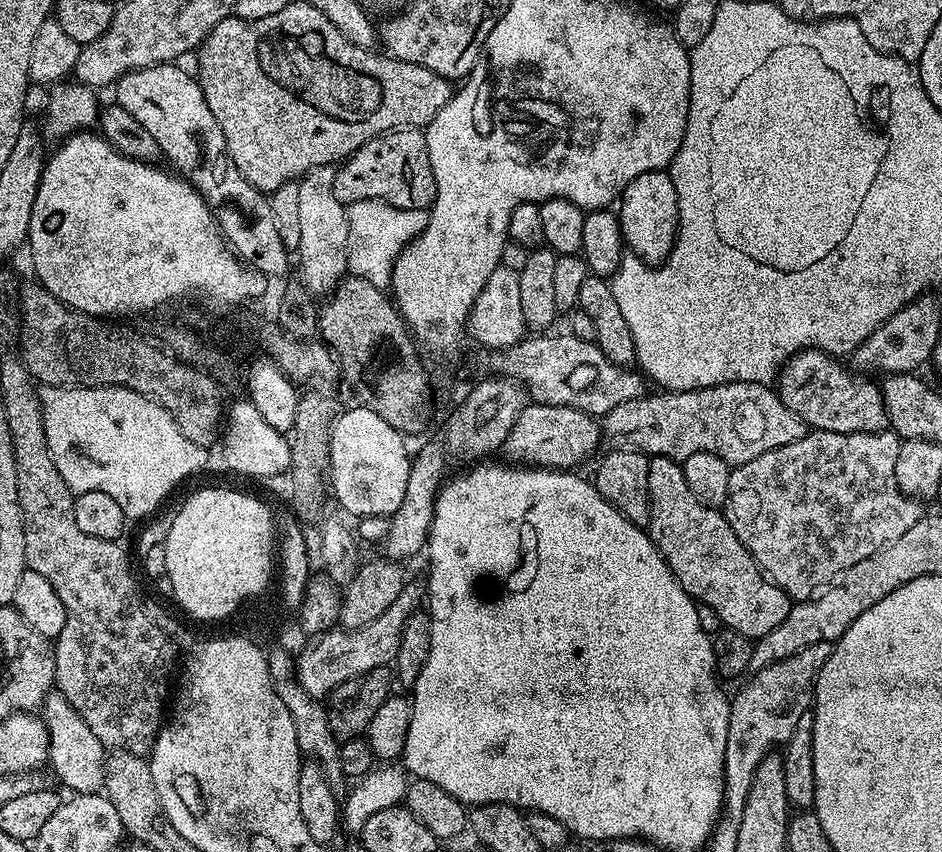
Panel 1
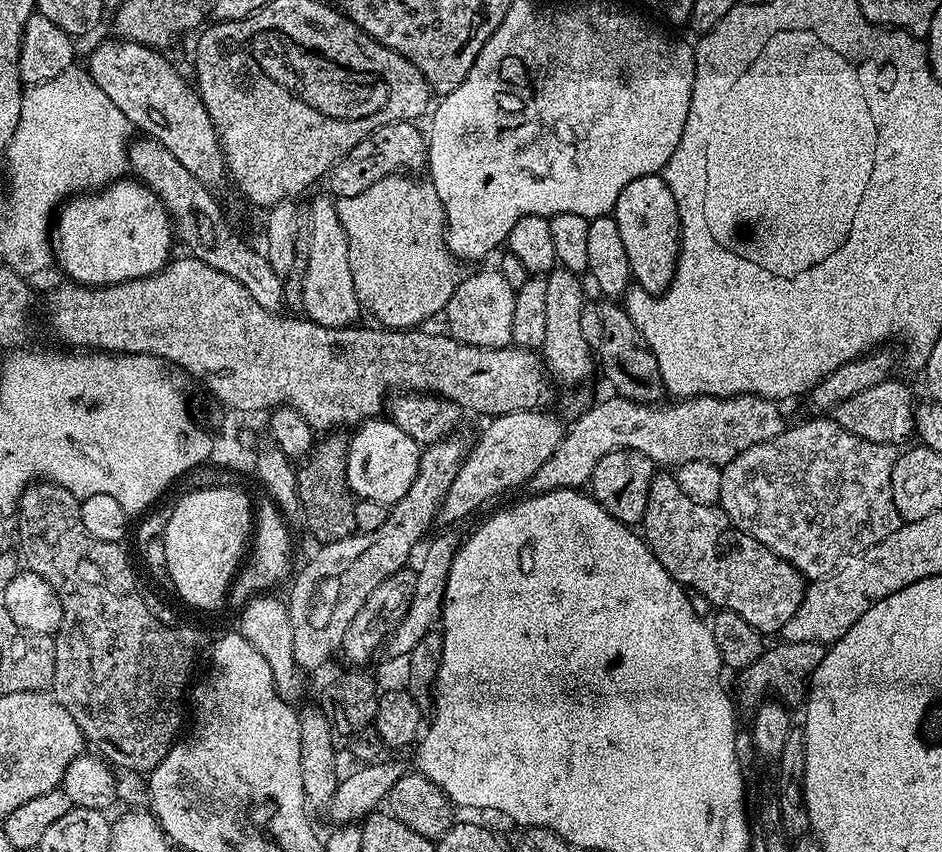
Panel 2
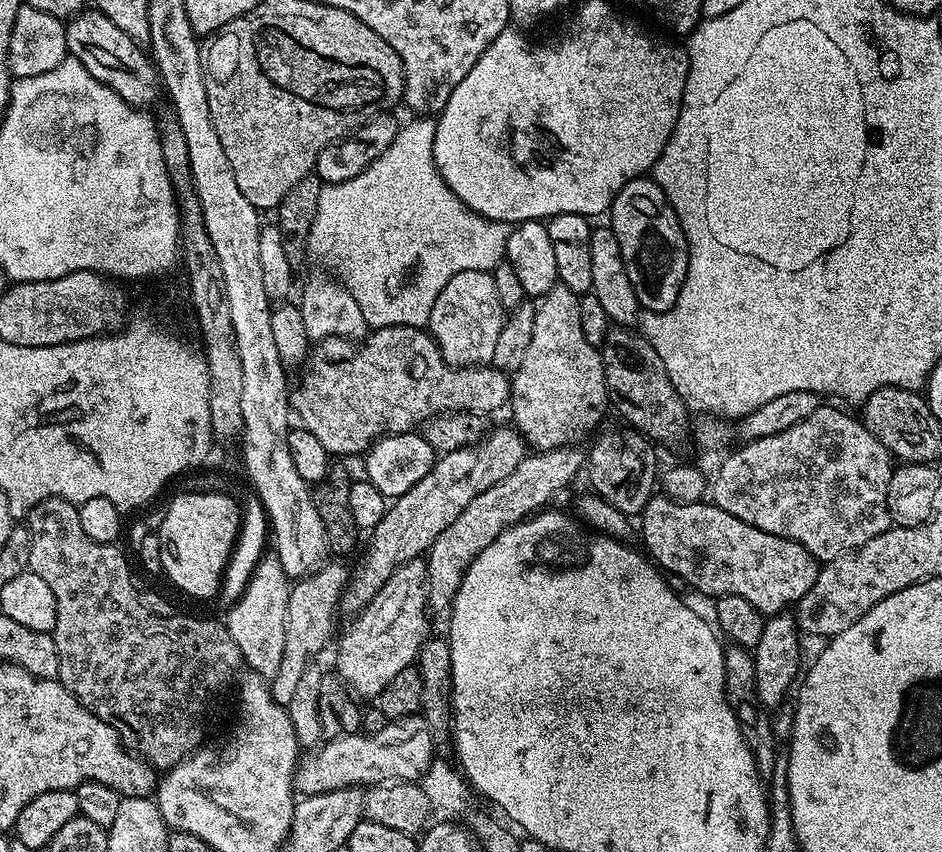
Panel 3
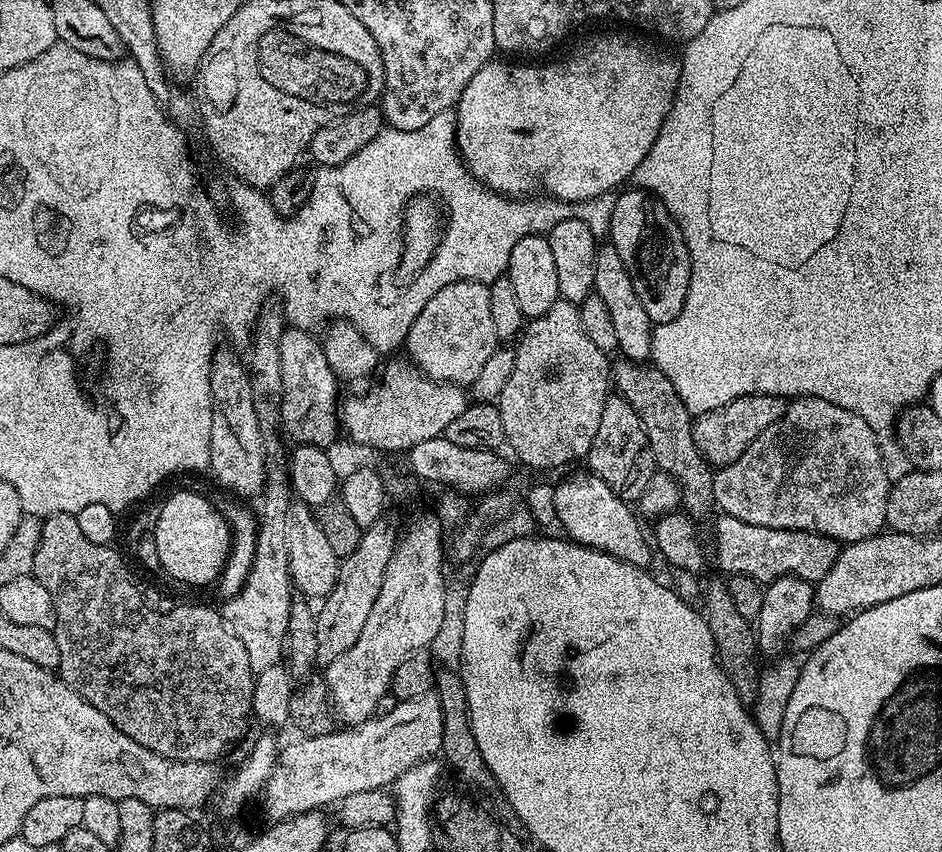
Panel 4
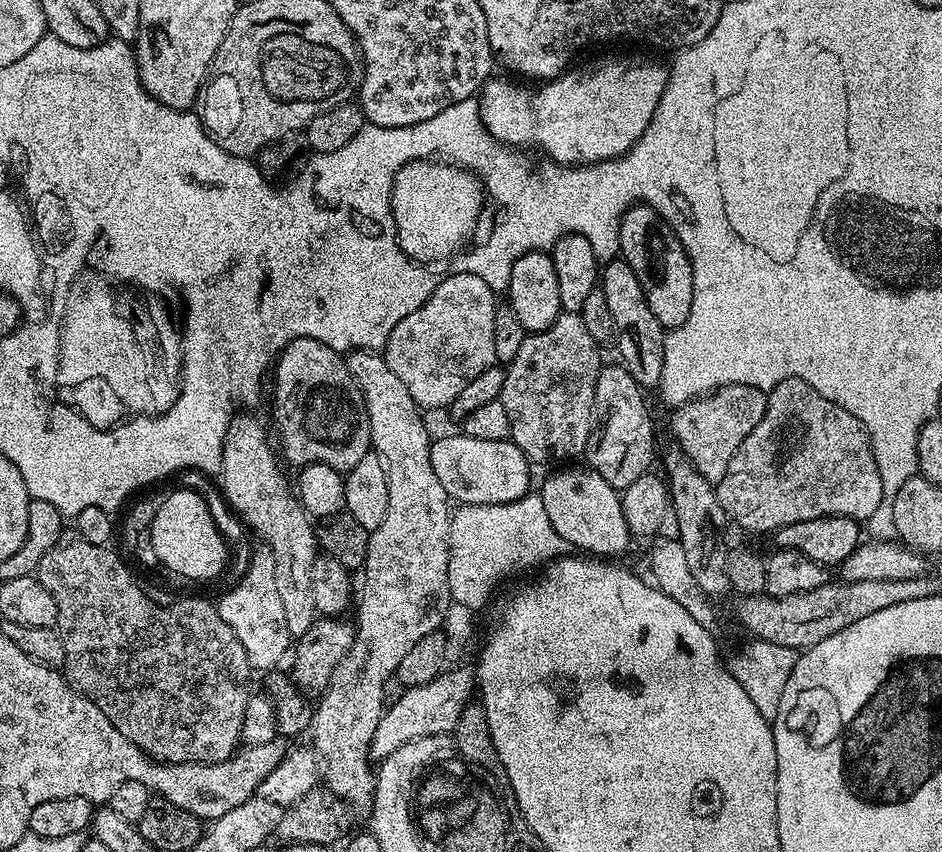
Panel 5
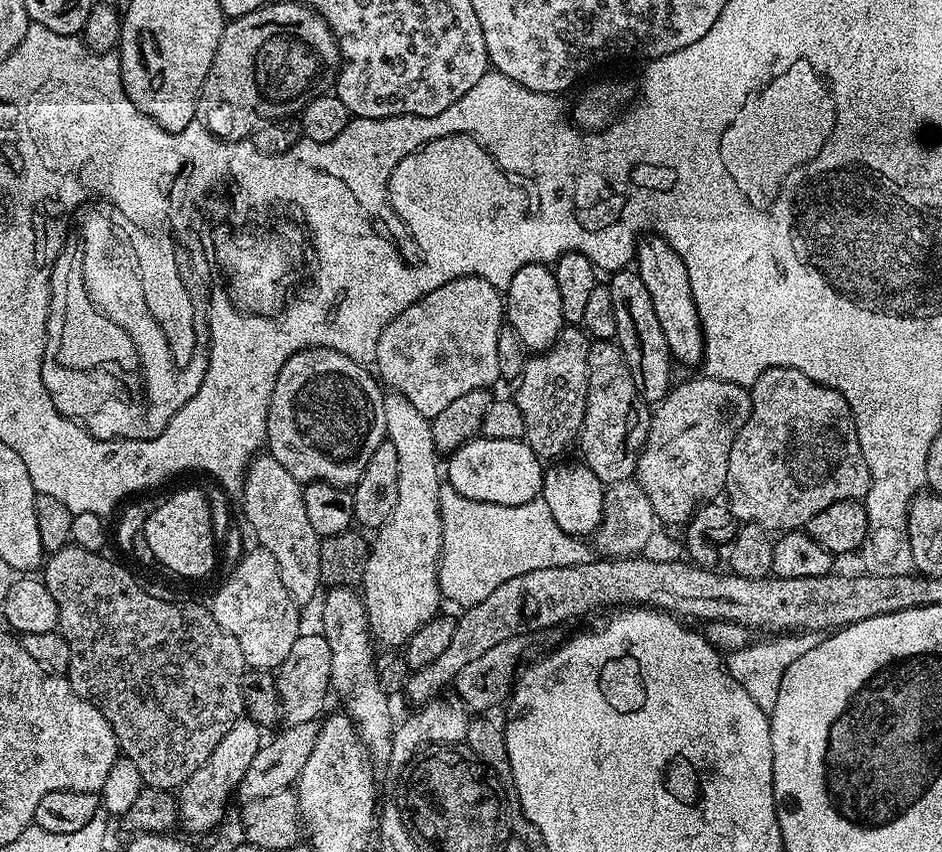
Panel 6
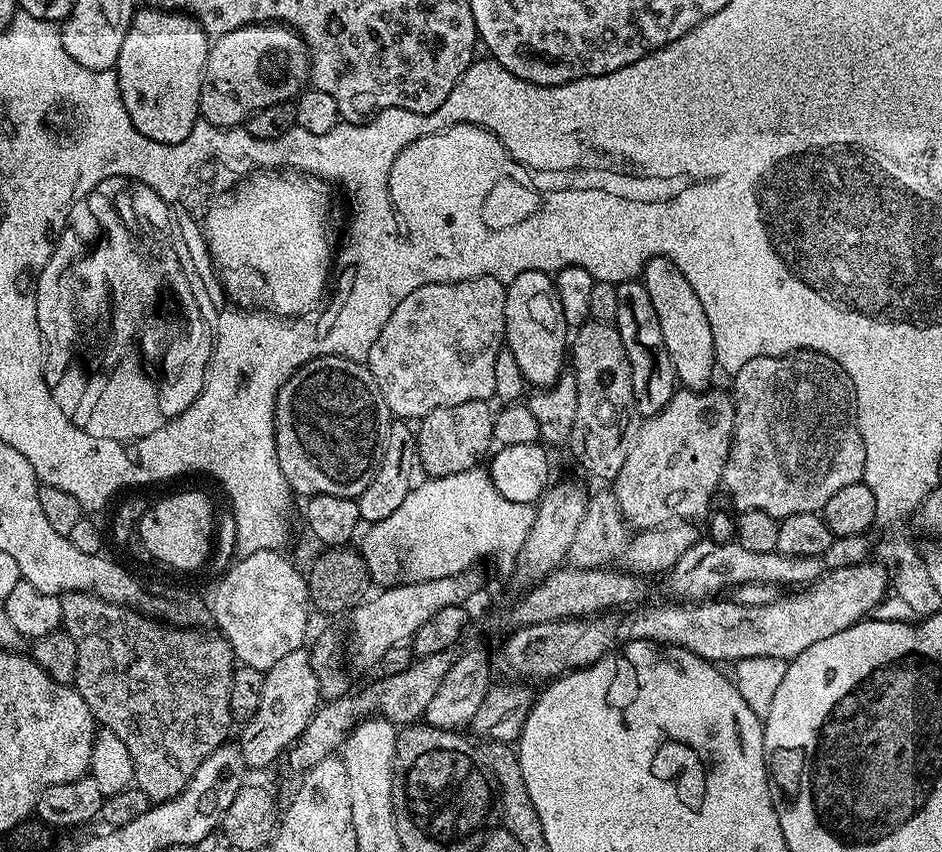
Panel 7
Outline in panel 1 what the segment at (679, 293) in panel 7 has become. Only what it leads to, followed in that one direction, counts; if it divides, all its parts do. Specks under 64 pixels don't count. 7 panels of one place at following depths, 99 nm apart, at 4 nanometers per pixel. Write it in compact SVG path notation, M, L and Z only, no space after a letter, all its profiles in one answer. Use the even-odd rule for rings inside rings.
M667 171L638 174L638 178L626 186L618 201L618 215L627 251L640 259L637 261L648 266L659 266L668 259L676 244L676 233L680 231L680 211L678 194Z

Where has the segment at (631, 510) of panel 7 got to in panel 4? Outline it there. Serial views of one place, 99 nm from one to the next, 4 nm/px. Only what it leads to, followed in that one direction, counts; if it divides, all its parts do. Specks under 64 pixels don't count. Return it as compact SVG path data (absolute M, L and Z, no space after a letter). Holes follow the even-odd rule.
M758 394L734 398L734 402L718 406L718 410L710 410L693 419L694 442L709 464L717 469L725 468L727 464L733 464L740 457L746 446L750 446L750 442L754 442L754 438L762 434L762 430L766 430L766 426L774 426L774 422L782 418L785 407L786 400L783 396Z

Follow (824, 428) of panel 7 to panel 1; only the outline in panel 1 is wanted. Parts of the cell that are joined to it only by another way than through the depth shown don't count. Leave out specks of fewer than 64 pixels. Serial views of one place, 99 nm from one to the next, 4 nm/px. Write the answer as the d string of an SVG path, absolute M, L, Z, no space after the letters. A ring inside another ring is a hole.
M808 430L805 431L802 438L790 442L786 446L778 446L778 450L758 454L758 458L745 464L735 465L731 469L728 499L723 505L723 514L730 522L734 534L738 534L742 546L746 546L746 550L750 550L750 554L756 559L756 565L761 572L773 584L777 584L793 602L811 600L813 596L817 595L818 590L833 583L846 570L850 570L850 566L862 562L862 558L870 558L870 554L882 550L887 544L894 542L894 538L902 538L902 534L906 534L906 530L910 530L910 526L914 526L914 522L920 520L921 501L905 496L898 486L898 478L894 476L894 466L898 466L898 450L901 443L900 437L891 430L863 432L862 434L834 434L833 432Z

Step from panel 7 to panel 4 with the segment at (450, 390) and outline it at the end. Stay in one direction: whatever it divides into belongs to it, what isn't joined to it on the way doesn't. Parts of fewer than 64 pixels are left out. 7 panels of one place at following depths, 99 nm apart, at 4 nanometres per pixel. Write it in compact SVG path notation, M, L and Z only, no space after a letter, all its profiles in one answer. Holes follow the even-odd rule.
M459 280L450 286L442 286L442 290L422 306L422 314L414 318L414 326L410 326L403 342L412 363L431 380L461 386L471 386L482 371L486 358L494 354L497 346L488 285L477 280Z

